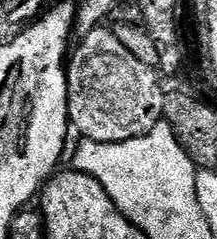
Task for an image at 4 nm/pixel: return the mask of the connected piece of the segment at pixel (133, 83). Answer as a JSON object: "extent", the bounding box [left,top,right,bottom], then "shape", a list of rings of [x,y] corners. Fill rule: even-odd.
{"extent":[68,26,164,144],"shape":[[[103,26],[81,37],[82,45],[73,49],[68,60],[68,79],[70,81],[70,123],[79,137],[95,140],[101,144],[115,144],[148,134],[163,119],[164,87],[158,81],[159,73],[144,66],[132,50],[127,50],[109,27]]]}

